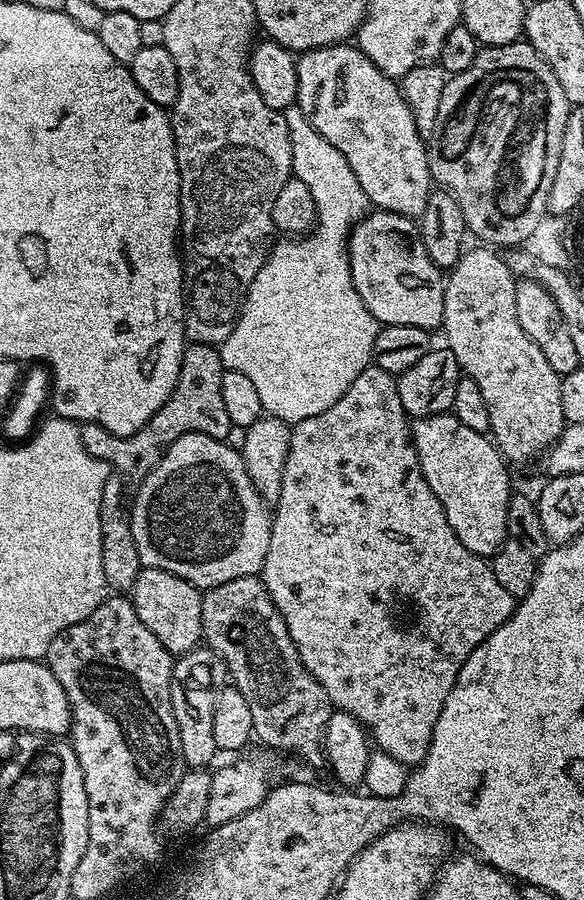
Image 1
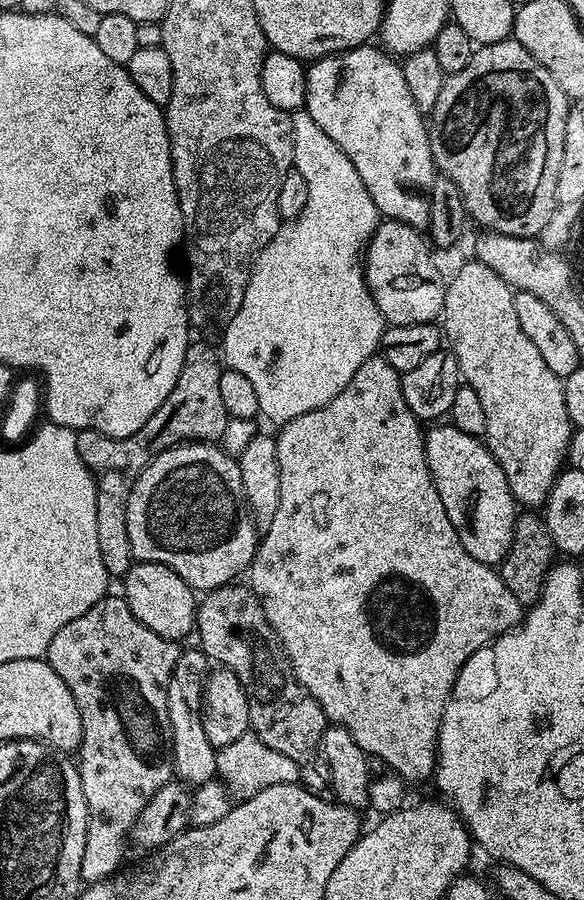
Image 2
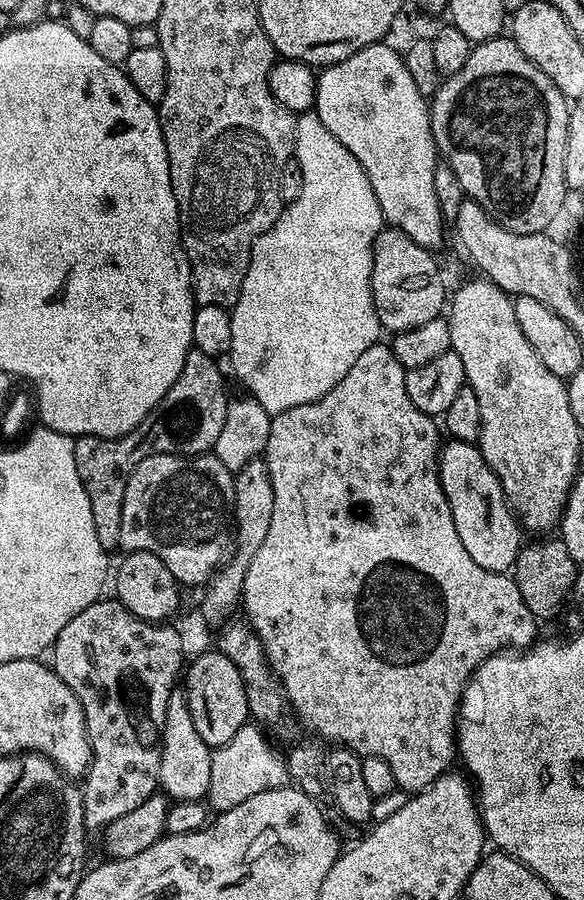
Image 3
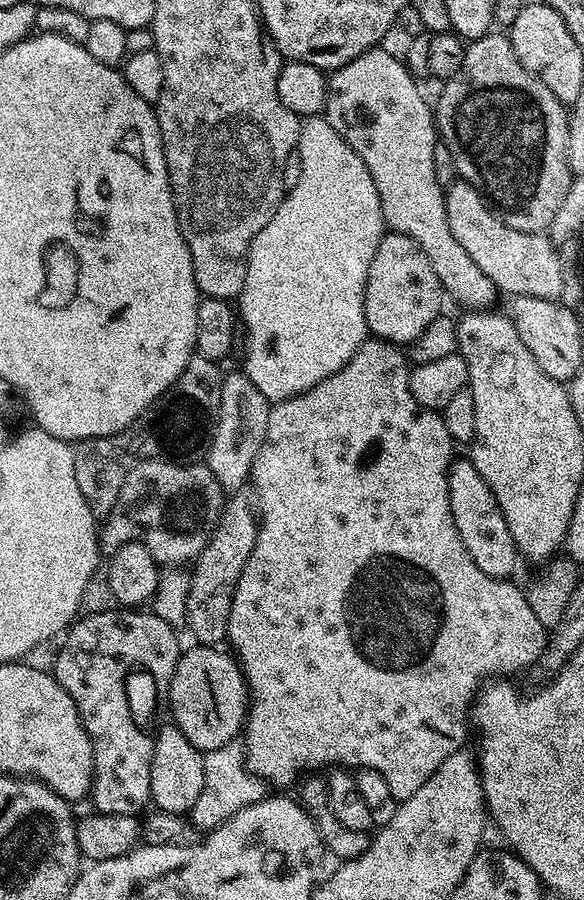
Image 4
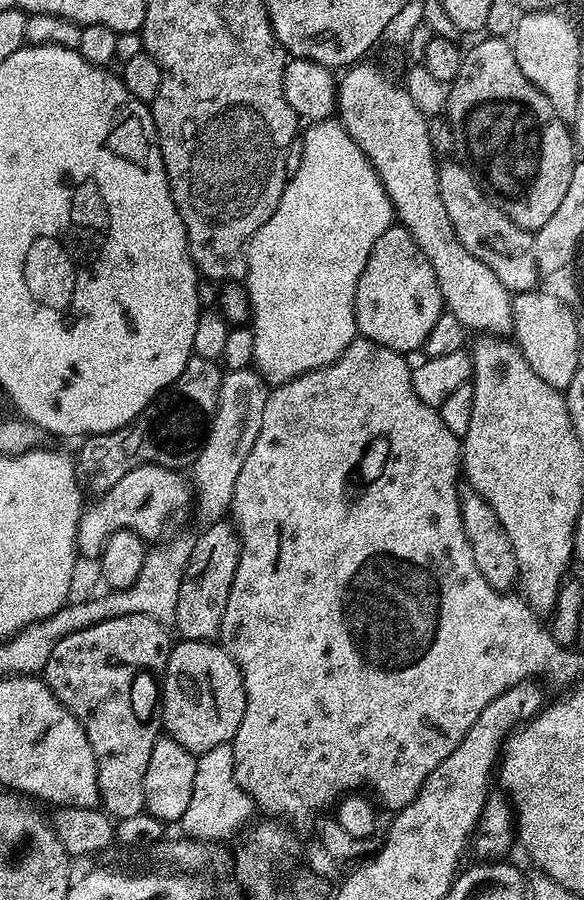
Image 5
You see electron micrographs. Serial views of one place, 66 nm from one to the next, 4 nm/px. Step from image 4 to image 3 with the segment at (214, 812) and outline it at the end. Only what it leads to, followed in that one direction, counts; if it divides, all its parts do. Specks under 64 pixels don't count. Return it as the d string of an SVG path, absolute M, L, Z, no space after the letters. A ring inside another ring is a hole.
M249 722L239 728L230 743L213 749L210 760L210 786L206 802L215 812L221 813L233 809L240 802L260 794L263 790L287 787L290 779L287 761L270 748L263 734L263 729Z

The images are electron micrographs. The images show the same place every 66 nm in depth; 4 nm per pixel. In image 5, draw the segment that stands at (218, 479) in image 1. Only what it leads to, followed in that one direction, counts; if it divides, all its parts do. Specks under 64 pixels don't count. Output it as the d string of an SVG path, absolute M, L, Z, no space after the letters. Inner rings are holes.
M143 464L126 478L122 478L110 490L99 493L92 505L85 507L80 514L76 531L76 551L92 562L99 561L100 551L106 546L106 538L118 530L130 529L145 542L156 542L167 537L175 524L187 518L194 504L194 489L183 471L163 468L157 464Z

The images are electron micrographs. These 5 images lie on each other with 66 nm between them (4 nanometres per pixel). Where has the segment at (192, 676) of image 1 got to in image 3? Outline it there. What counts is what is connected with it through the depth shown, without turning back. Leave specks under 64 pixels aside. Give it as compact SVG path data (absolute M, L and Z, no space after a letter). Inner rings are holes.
M172 690L168 694L164 730L160 734L160 782L159 791L169 801L203 801L210 786L210 760L213 749L209 748L194 730L194 718L190 718L188 697L183 691Z

